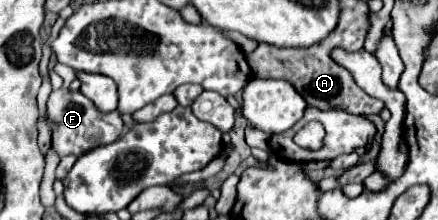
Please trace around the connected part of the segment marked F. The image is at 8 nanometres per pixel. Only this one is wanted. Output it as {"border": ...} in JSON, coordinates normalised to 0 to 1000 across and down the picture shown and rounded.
{"border":[[[142,395],[114,423],[105,505],[119,550],[119,677],[137,714],[146,705],[183,714],[219,668],[237,668],[269,641],[279,614],[279,541],[269,505],[228,523],[201,441],[192,441],[183,414],[160,414],[155,395]]]}

